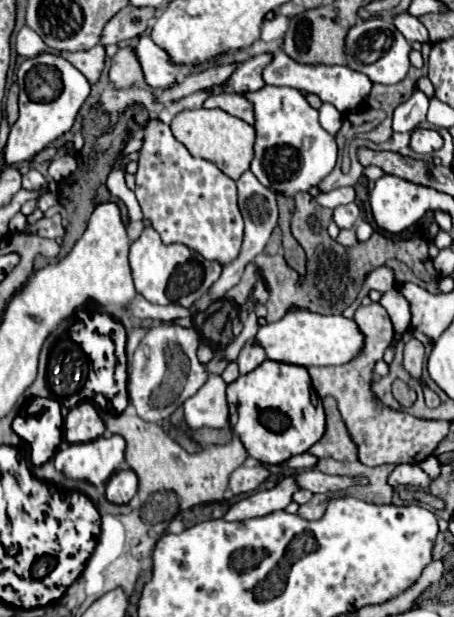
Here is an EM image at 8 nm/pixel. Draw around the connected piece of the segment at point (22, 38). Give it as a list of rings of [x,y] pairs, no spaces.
[[[24,26],[16,36],[16,52],[18,52],[18,56],[34,58],[34,56],[46,52],[46,48],[48,46],[42,42],[42,38],[34,30],[30,30],[28,26]]]

